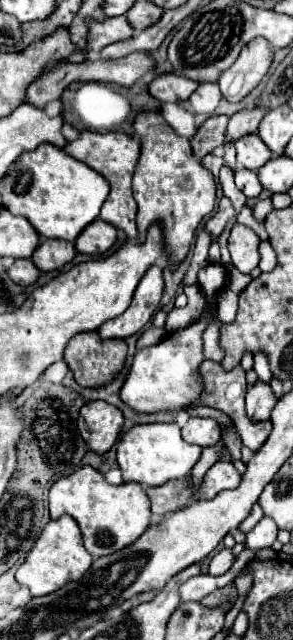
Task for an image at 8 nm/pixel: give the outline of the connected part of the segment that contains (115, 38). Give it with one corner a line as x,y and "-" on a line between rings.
125,16
105,18
103,22
89,22
89,46
85,46
87,58
99,58
101,48
107,44
127,40
133,36
133,30

